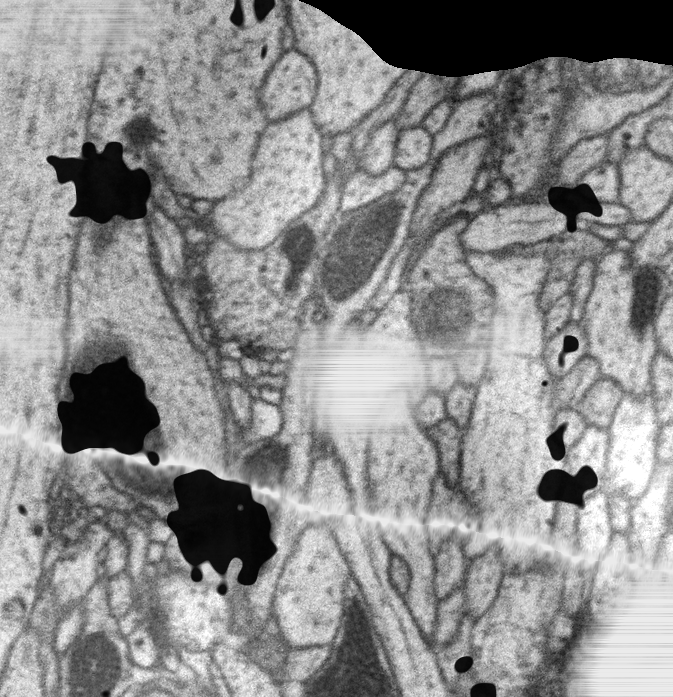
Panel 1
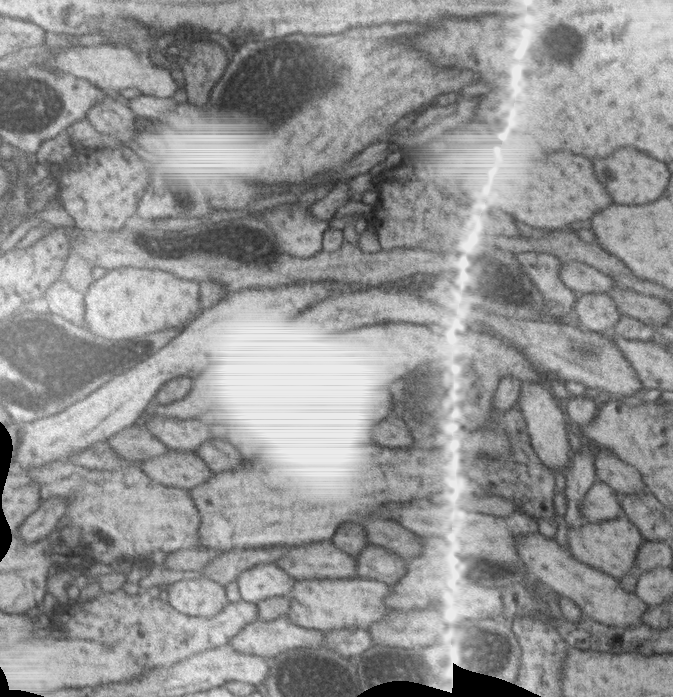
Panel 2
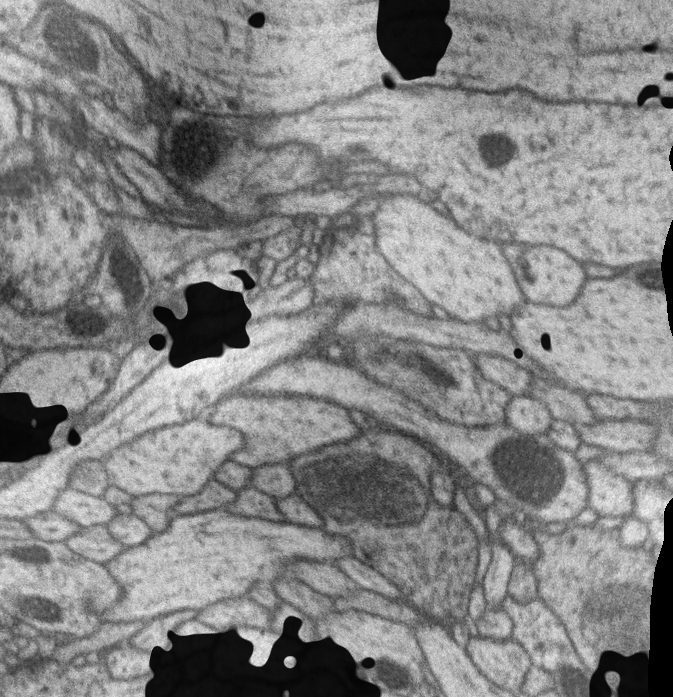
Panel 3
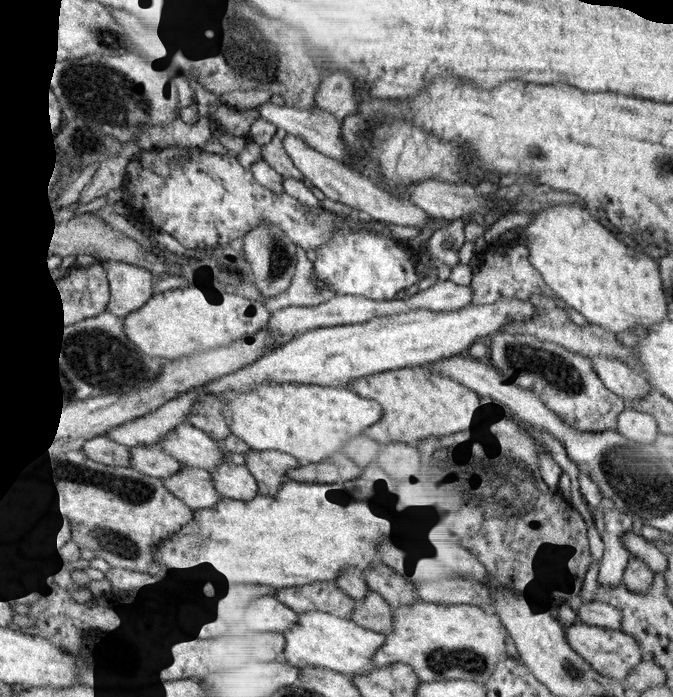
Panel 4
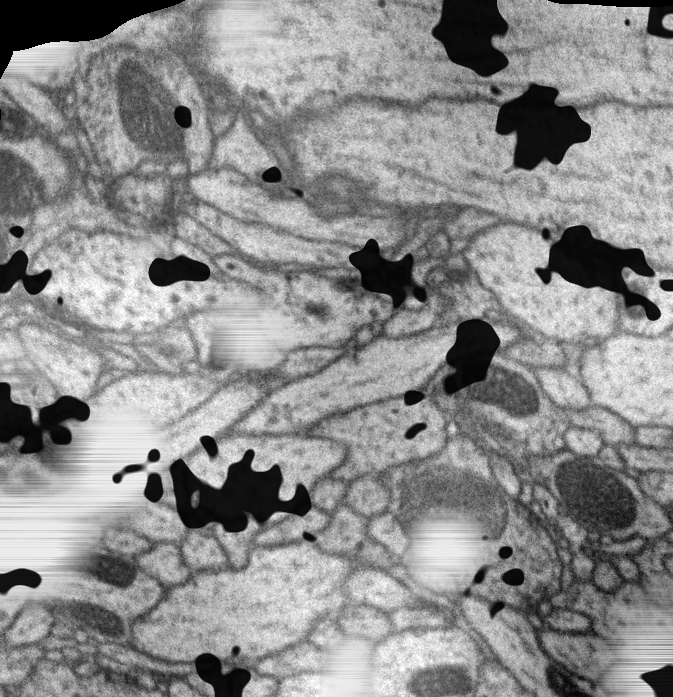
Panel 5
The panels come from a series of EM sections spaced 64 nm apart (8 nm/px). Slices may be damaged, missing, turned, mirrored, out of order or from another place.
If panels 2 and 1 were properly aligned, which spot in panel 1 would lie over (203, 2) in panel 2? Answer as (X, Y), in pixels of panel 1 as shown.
(25, 477)

